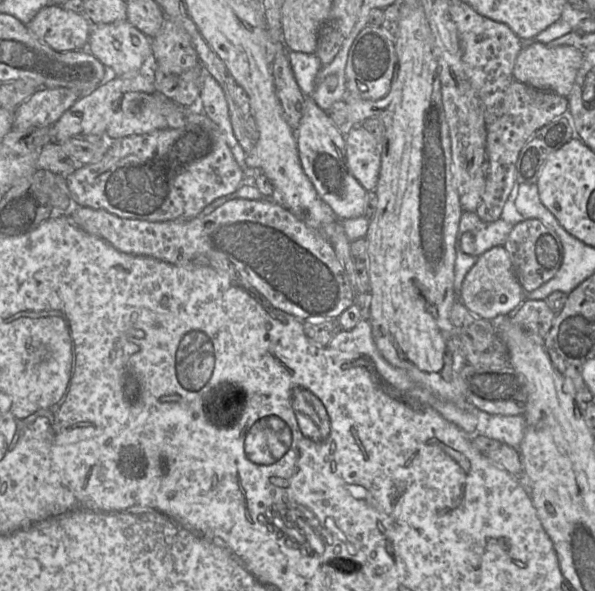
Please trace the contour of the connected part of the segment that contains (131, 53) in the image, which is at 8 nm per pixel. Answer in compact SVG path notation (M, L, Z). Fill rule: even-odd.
M126 21L112 24L93 25L87 50L102 64L110 67L116 76L134 74L140 71L145 59L152 53L152 39Z

